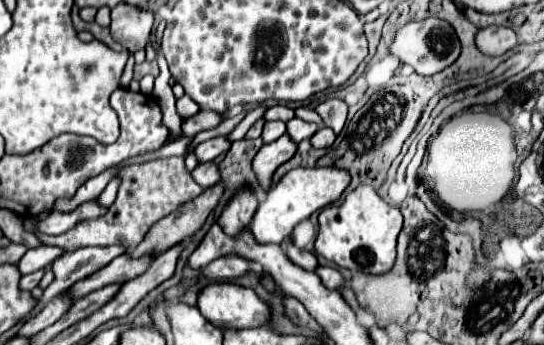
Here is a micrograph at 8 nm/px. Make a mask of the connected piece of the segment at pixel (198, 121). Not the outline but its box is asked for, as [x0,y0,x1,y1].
[182,111,222,137]

